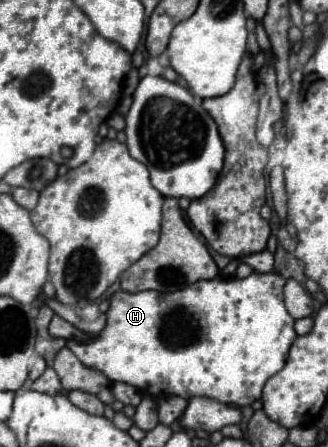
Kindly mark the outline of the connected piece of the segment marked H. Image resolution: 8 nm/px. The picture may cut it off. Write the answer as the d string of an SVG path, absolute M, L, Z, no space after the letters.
M253 272L247 278L199 280L177 292L115 292L109 300L105 328L87 342L67 340L67 348L93 370L99 370L111 382L125 382L149 396L175 394L181 398L207 396L231 406L251 406L261 398L263 384L283 368L289 346L295 340L293 318L285 310L281 288L285 278L267 272Z

